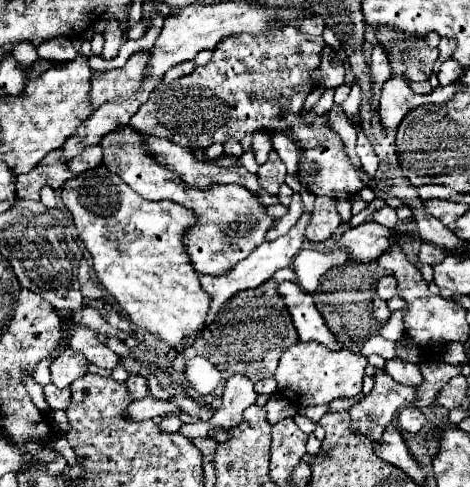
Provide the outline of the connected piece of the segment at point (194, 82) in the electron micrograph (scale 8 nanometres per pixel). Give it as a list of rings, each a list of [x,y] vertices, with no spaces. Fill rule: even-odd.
[[[307,16],[291,24],[271,26],[259,36],[239,34],[225,38],[213,50],[209,66],[197,66],[193,74],[157,86],[129,126],[141,134],[155,134],[169,142],[203,150],[215,142],[225,144],[229,138],[241,142],[245,134],[257,130],[285,134],[303,152],[301,160],[307,174],[311,174],[313,166],[317,168],[315,178],[309,176],[309,190],[317,196],[351,200],[365,184],[349,164],[339,134],[329,128],[325,115],[315,118],[313,124],[301,120],[303,102],[313,90],[313,84],[309,84],[311,70],[319,68],[325,48],[323,28],[321,18]]]

